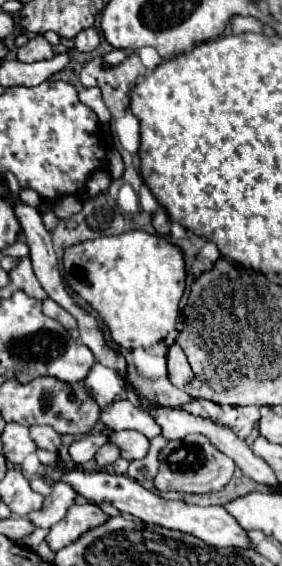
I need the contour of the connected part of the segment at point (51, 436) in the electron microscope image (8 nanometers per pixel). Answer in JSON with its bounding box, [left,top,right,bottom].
[30,426,64,452]

